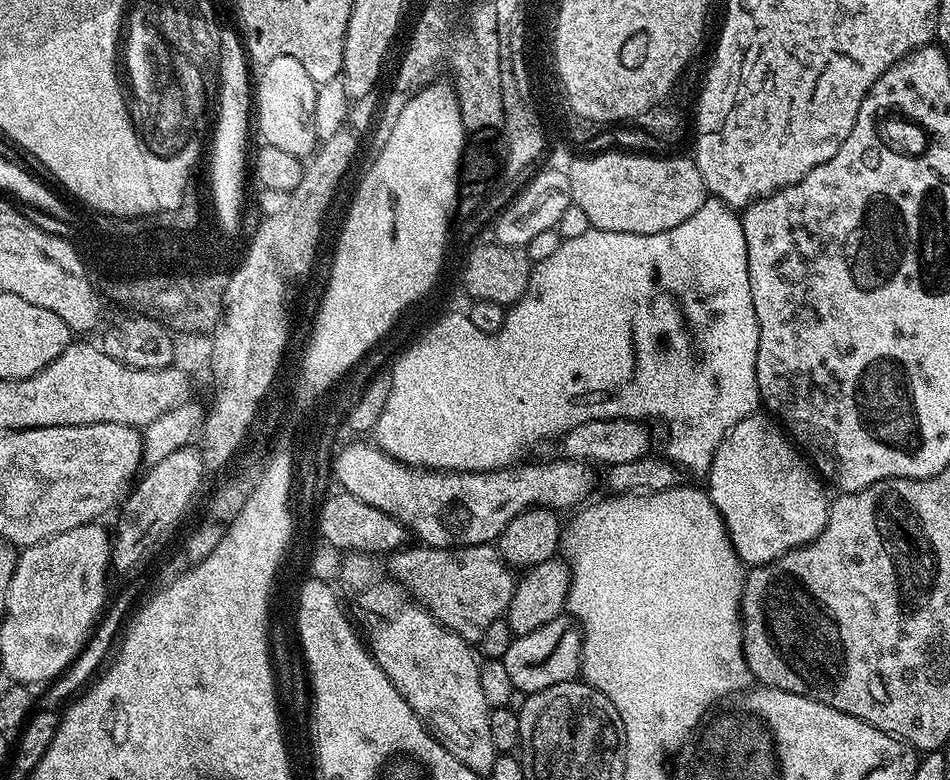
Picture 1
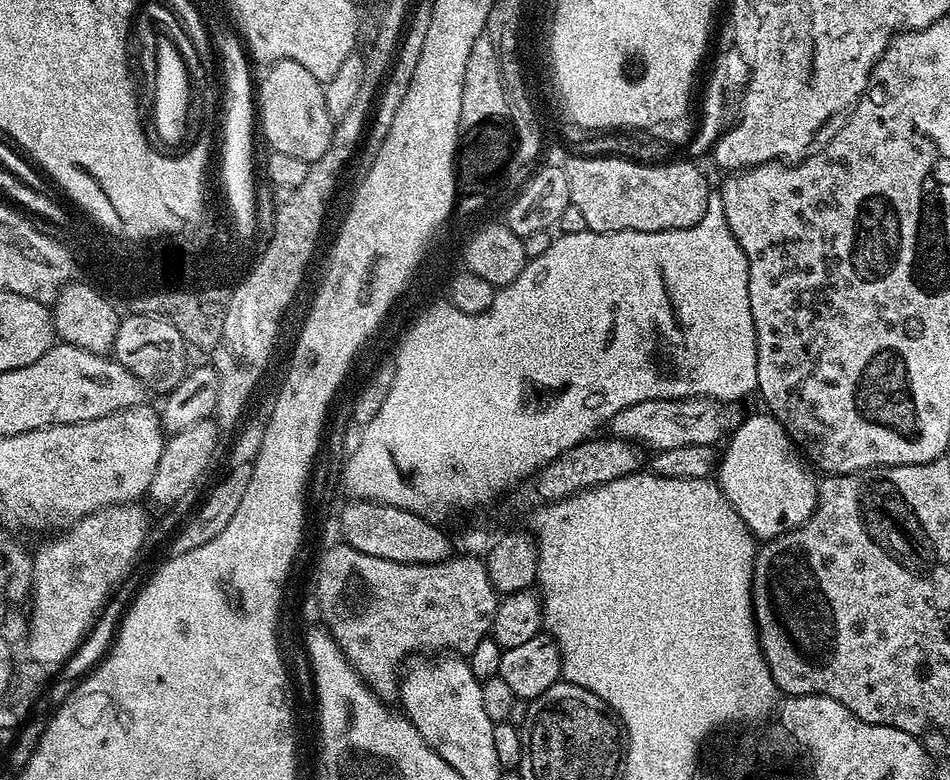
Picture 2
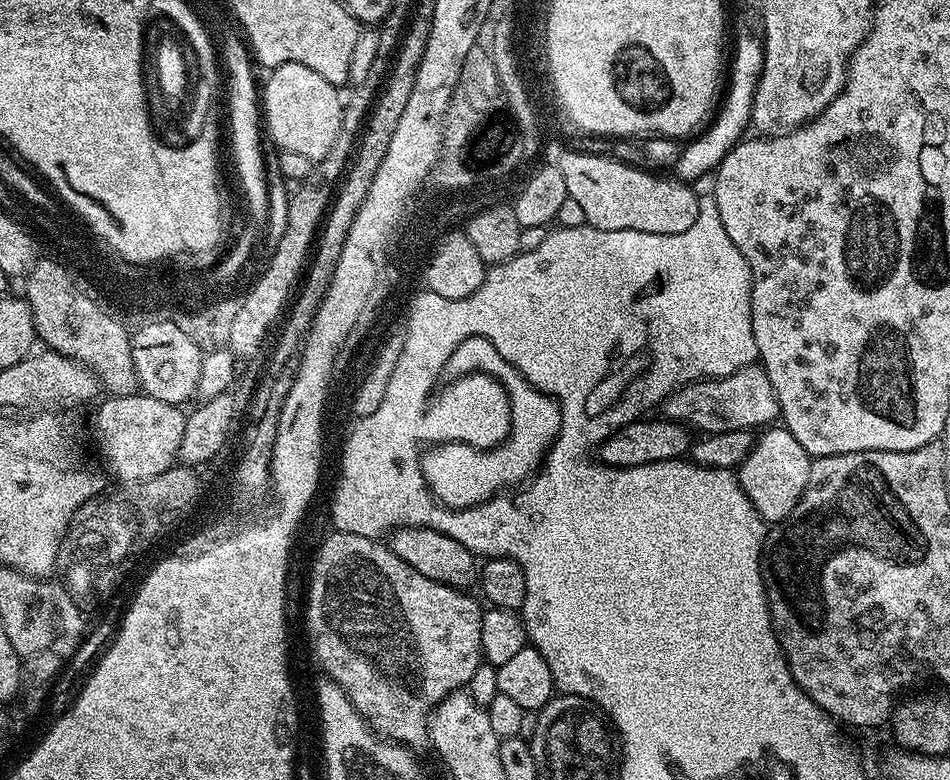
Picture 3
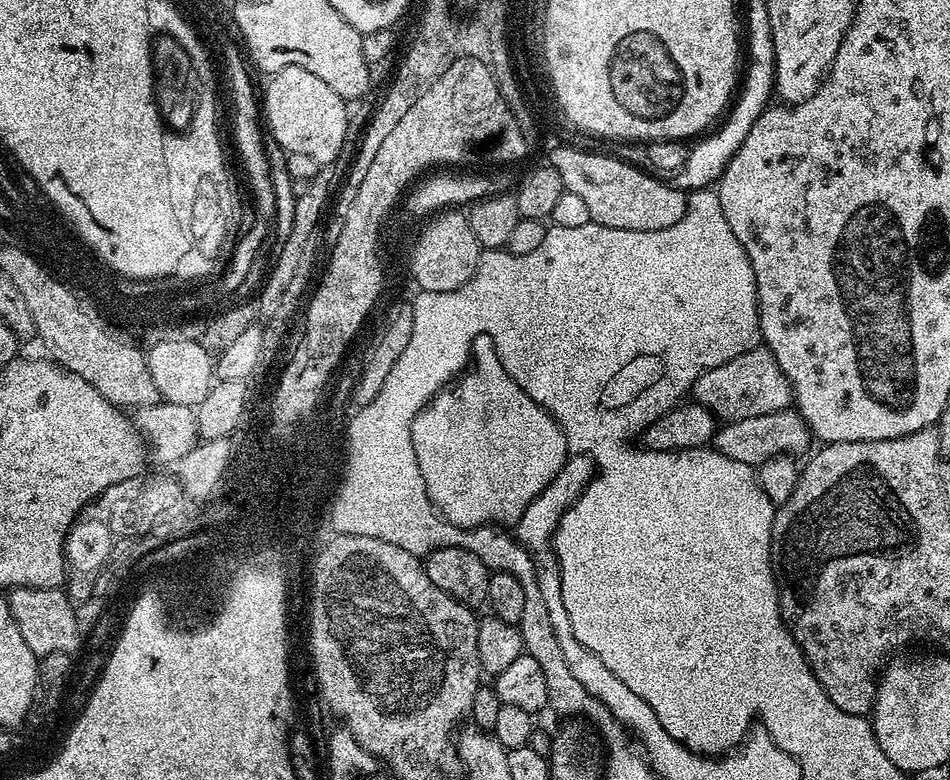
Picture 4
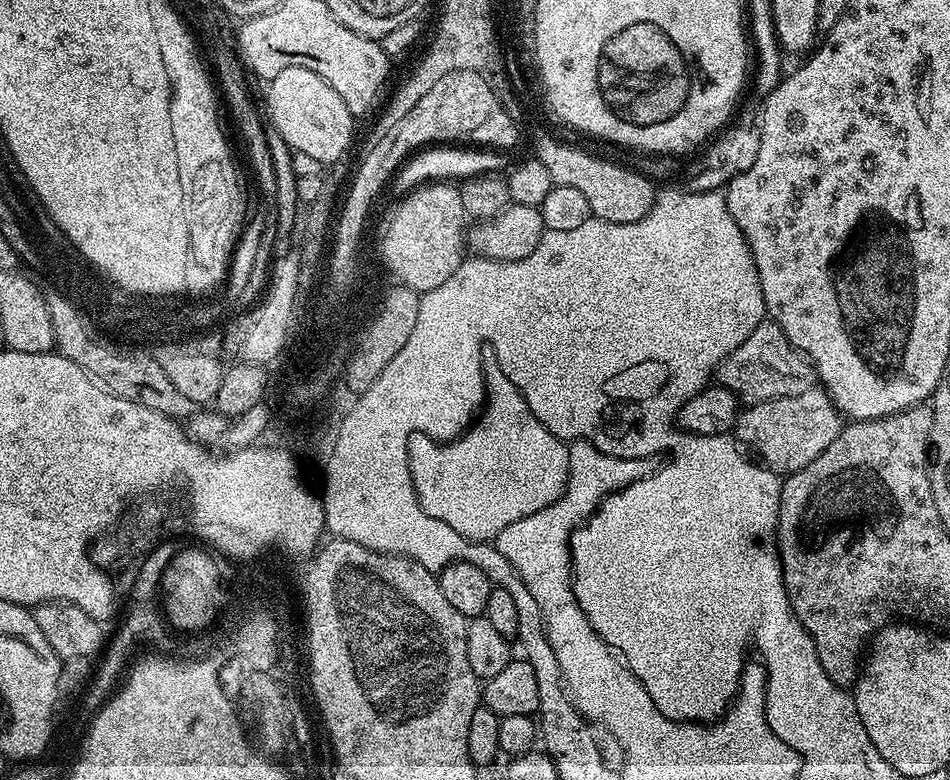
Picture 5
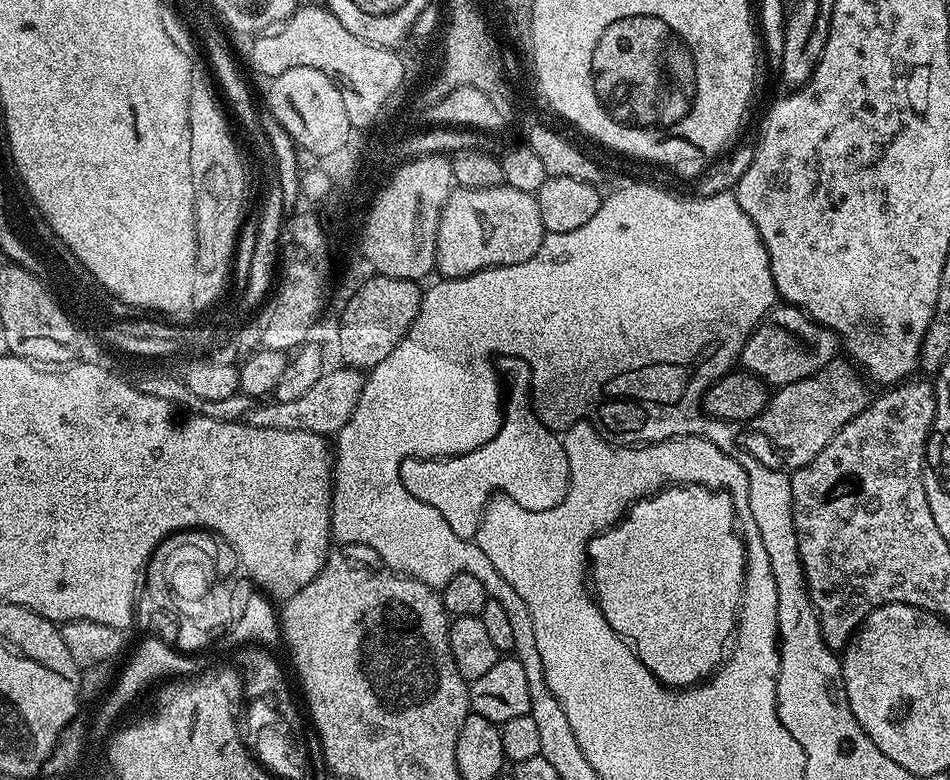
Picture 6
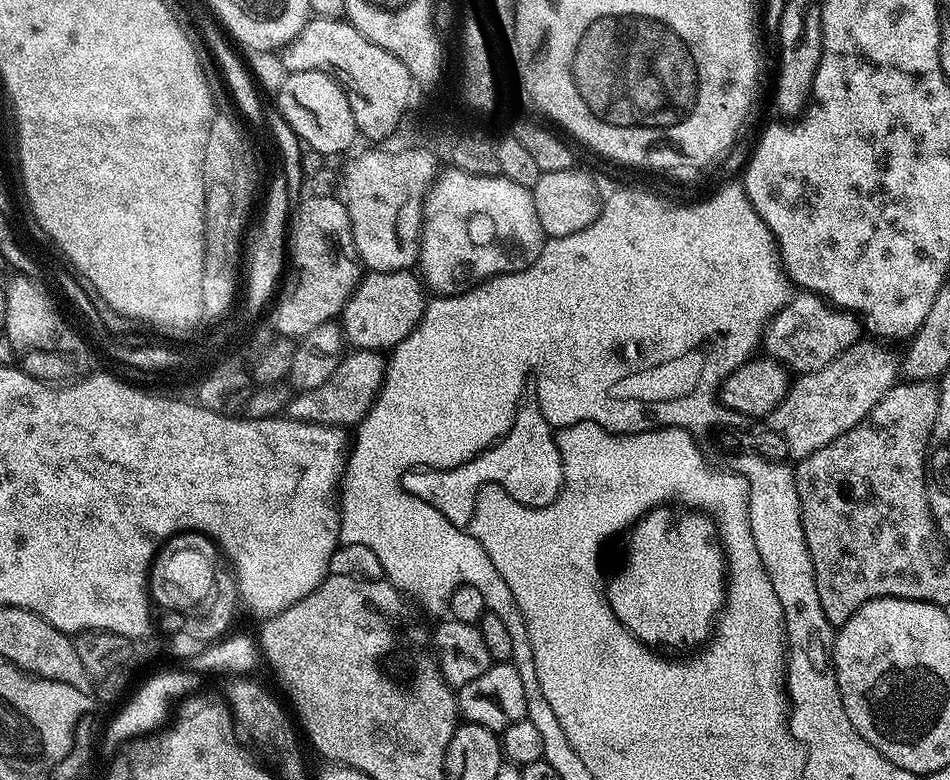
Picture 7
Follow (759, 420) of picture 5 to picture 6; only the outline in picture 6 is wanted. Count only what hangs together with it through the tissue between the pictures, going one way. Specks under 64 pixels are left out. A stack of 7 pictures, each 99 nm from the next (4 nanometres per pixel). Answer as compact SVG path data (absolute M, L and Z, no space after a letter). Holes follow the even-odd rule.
M840 358L833 360L831 364L818 370L810 378L779 385L769 395L768 405L761 410L760 415L754 421L755 427L760 427L761 434L784 455L785 462L790 466L789 469L795 470L810 463L832 441L834 434L838 434L838 430L842 430L842 426L846 426L846 422L850 422L858 414L862 414L862 410L870 403L869 385L866 383L865 377L851 363L843 364L842 360Z

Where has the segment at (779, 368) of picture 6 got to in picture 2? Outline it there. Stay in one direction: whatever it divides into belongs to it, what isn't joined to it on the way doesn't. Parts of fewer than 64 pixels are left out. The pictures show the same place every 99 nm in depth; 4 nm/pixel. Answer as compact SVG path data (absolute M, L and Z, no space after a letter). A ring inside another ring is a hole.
M683 396L680 400L647 400L638 402L626 410L618 410L614 418L608 421L606 428L615 439L628 440L641 449L649 450L653 453L674 450L678 446L694 446L695 444L719 445L719 440L723 441L732 435L737 427L743 423L745 413L740 413L735 403L722 400L714 400L711 396Z

